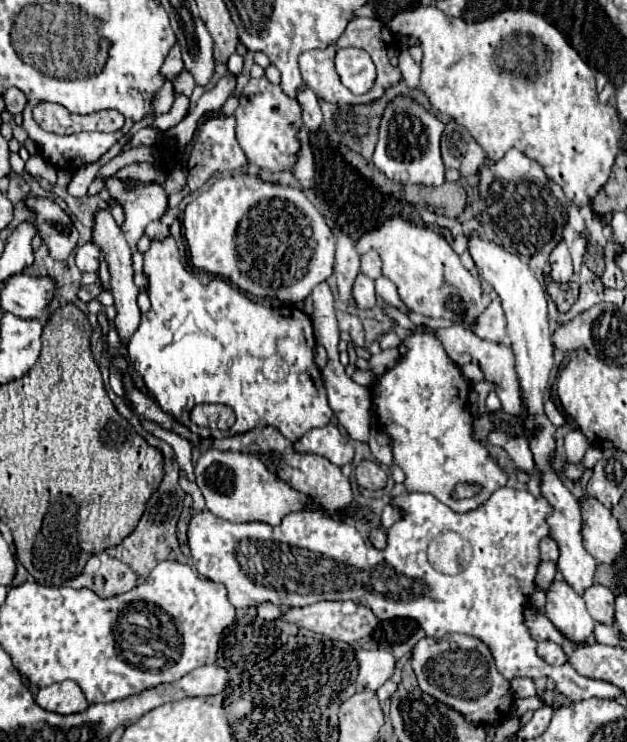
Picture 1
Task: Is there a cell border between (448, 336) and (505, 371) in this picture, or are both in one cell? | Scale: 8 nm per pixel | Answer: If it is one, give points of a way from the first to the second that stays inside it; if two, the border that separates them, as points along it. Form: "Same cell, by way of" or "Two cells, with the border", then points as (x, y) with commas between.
Same cell, by way of (494, 351)

